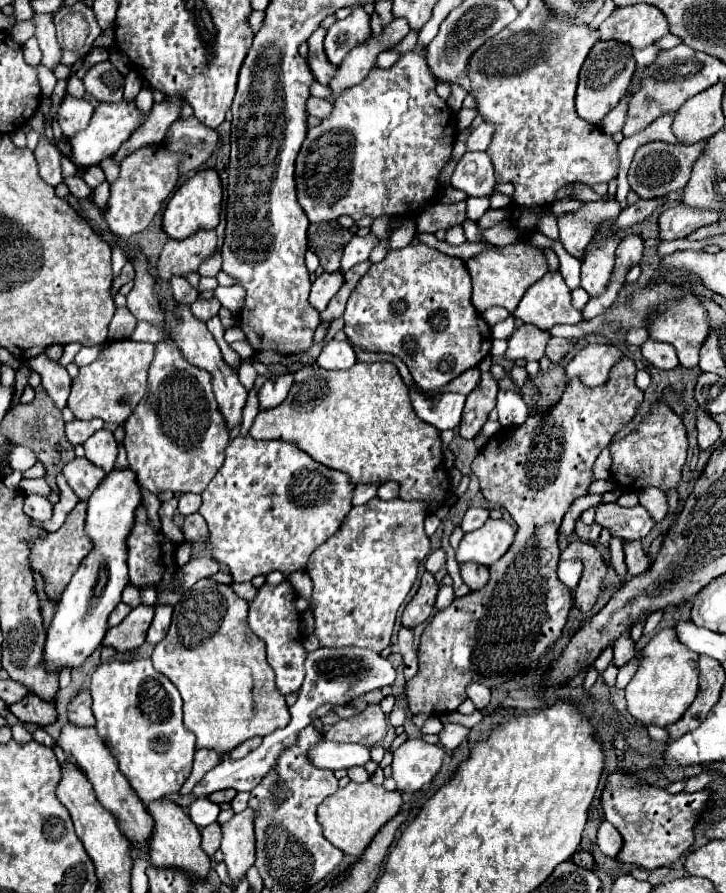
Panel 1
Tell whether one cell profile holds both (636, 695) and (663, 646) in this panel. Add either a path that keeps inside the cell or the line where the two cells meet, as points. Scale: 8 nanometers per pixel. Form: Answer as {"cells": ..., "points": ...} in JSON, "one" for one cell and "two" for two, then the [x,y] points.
{"cells":"one","points":[[649,671]]}

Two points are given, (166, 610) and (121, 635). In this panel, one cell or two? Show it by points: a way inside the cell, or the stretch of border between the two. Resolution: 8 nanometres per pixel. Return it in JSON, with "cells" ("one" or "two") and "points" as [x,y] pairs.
{"cells":"two","points":[[146,641],[149,627],[151,626],[151,623],[153,622],[153,617],[155,616],[155,606]]}

